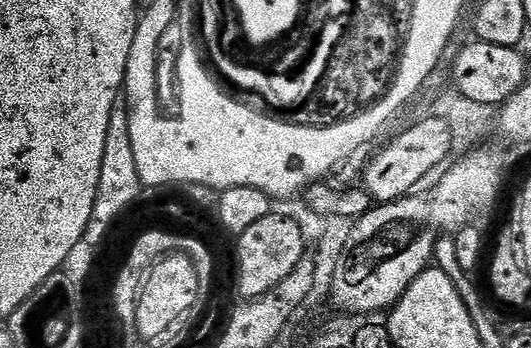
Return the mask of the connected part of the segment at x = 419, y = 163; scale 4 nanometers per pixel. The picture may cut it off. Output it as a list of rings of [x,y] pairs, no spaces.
[[[427,116],[427,121],[418,121],[414,126],[402,129],[394,140],[383,144],[366,169],[364,188],[375,202],[398,201],[415,192],[416,187],[450,153],[452,130],[440,118]]]

